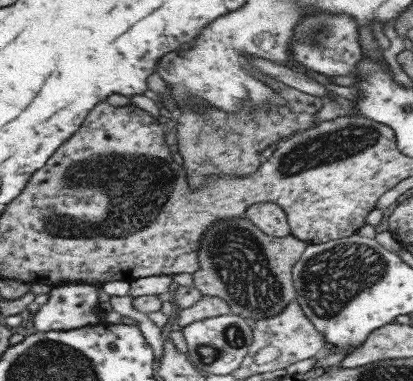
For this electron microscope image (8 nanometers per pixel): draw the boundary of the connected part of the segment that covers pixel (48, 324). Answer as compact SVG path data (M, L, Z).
M61 284L48 288L48 299L40 307L36 307L33 316L33 327L37 332L63 332L81 328L81 326L95 326L98 323L97 316L103 315L103 311L97 311L98 294L94 284Z

